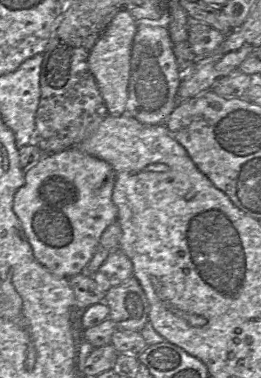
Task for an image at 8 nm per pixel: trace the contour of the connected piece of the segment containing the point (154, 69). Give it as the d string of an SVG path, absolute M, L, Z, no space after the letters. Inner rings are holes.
M138 23L133 39L126 114L145 125L165 124L178 104L181 71L164 23Z

